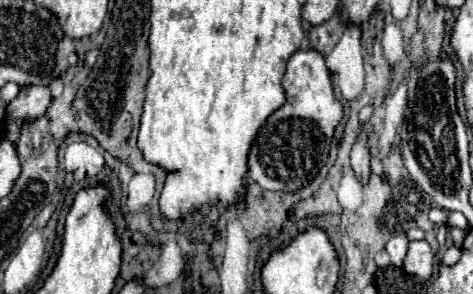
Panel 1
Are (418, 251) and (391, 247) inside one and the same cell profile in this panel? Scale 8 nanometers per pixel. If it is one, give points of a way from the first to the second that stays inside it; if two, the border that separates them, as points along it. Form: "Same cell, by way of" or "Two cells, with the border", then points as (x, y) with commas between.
Two cells, with the border (402, 267), (404, 258), (406, 257), (408, 251), (409, 242)

